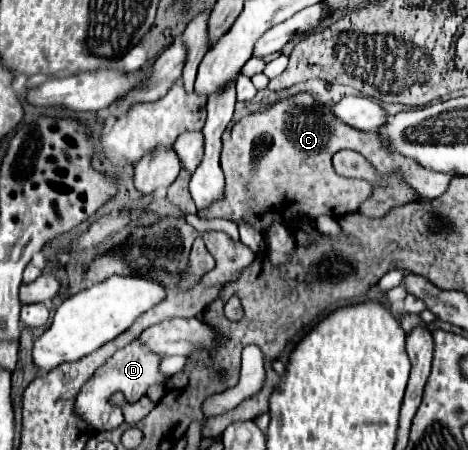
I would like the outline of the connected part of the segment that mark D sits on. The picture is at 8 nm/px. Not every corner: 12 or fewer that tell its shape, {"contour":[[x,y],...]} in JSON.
{"contour":[[137,341],[117,351],[77,395],[77,415],[97,431],[123,423],[109,403],[135,403],[155,383],[161,357]]}

